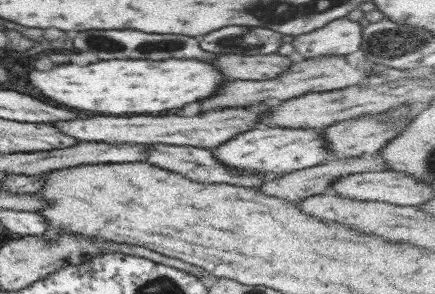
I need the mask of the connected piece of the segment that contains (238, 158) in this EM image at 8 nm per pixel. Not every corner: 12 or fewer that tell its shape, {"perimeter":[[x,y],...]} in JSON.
{"perimeter":[[257,126],[211,151],[275,176],[331,159],[319,129]]}

